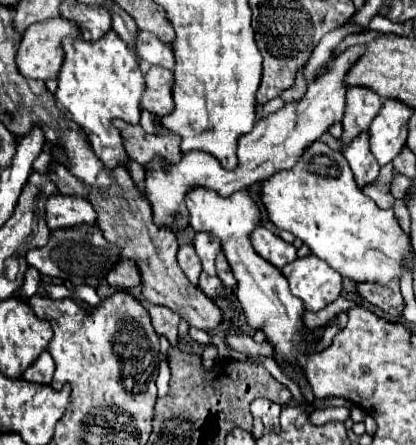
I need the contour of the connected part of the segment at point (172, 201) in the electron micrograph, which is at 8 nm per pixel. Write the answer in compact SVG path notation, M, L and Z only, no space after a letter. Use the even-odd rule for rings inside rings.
M349 46L345 52L333 56L323 72L317 74L313 82L307 84L307 90L301 100L287 102L281 110L257 120L255 128L239 138L239 164L233 172L223 170L223 166L217 164L217 160L207 152L189 152L183 154L179 164L165 164L165 166L151 166L151 174L147 174L145 182L145 196L153 206L155 222L167 224L171 230L181 230L189 224L187 208L185 208L185 194L193 186L209 186L209 190L219 192L221 196L231 196L233 192L247 188L258 181L267 180L269 176L277 174L279 170L289 170L297 164L297 160L305 154L307 146L317 142L331 124L343 120L345 112L345 94L347 84L345 76L351 70L353 62L361 58L367 46ZM175 214L181 214L183 218L177 220Z

